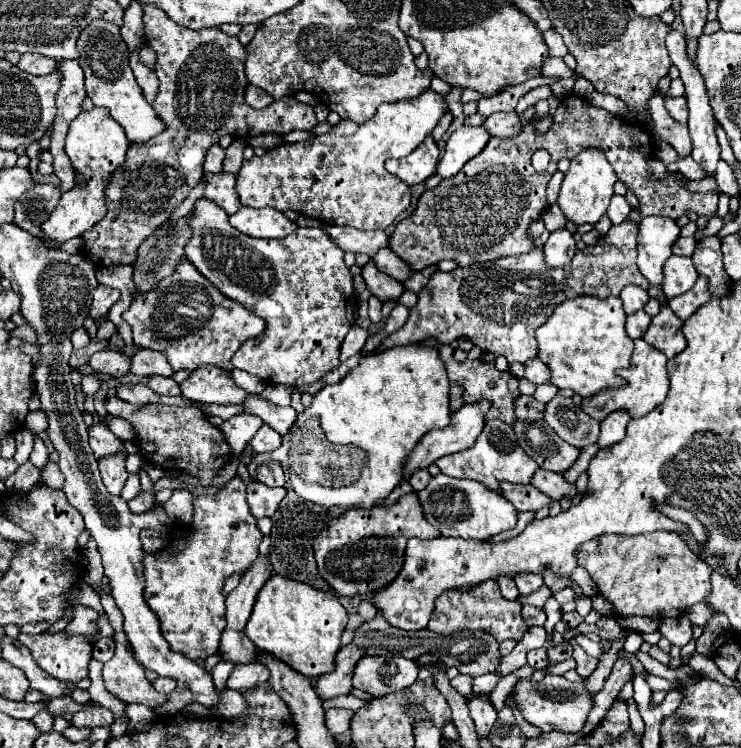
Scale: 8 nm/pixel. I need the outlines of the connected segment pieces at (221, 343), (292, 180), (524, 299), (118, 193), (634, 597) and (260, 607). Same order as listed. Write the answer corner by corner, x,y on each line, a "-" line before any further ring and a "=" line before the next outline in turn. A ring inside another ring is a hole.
182,257
180,259
180,263
176,265
176,269
174,269
174,273
170,275
170,277
164,277
164,279
160,279
160,281
156,281
156,285
154,285
154,289
150,289
150,291
146,291
146,293
140,293
134,301
132,301
132,305
130,305
130,309
122,315
124,317
124,321
126,323
130,323
130,327
132,327
132,333
134,333
134,343
136,345
140,345
140,347
148,347
148,349
154,349
154,351
160,351
160,353
164,353
166,355
166,359
168,359
168,363
172,365
172,369
174,371
180,371
180,369
188,369
188,371
194,371
196,367
200,367
200,365
206,365
206,363
210,363
210,365
216,365
216,367
222,367
222,369
226,369
226,371
232,371
232,363
230,363
230,359
232,359
232,355
240,349
240,345
246,341
246,339
252,339
252,337
258,337
264,329
266,329
266,321
264,319
260,319
260,317
256,317
250,309
246,309
244,305
240,305
238,301
232,301
232,299
228,299
224,293
220,293
186,257
-
170,307
178,307
178,317
176,317
176,321
174,321
174,313
170,315
170,311
164,311
164,309
170,309
-
168,319
170,321
174,321
174,323
178,323
172,331
168,331
=
426,89
418,97
380,105
376,115
364,125
342,119
326,135
318,135
310,141
300,143
284,143
276,149
266,151
262,157
254,155
250,161
244,161
240,171
236,173
238,197
242,205
248,207
274,207
278,211
292,209
310,219
320,219
328,225
348,225
356,229
386,229
410,205
410,187
396,175
388,173
384,169
384,161
388,157
406,157
408,153
412,153
432,133
440,117
446,113
448,103
444,101
444,95
=
626,219
620,225
612,225
596,245
588,245
584,251
578,251
564,269
548,269
538,247
520,257
502,257
494,263
456,267
450,273
436,271
420,291
416,307
410,309
406,325
386,337
378,351
394,345
418,343
430,337
438,343
466,337
488,353
504,355
508,363
524,363
538,353
534,345
534,329
542,325
550,317
552,309
564,299
572,299
576,295
596,295
600,299
612,295
618,297
628,283
642,289
650,287
648,279
636,267
636,237
638,227
632,221
=
142,3
142,11
146,41
158,55
154,71
160,87
152,107
166,127
146,143
132,143
122,169
116,169
108,179
108,213
82,235
86,255
98,267
136,261
142,241
168,221
172,211
200,183
204,175
204,155
222,135
250,139
262,133
286,135
296,129
312,131
318,125
314,109
294,97
274,101
270,103
270,109
262,111
246,105
246,49
238,37
230,37
216,27
202,31
184,29
152,3
=
656,531
648,535
604,535
580,545
580,567
594,579
598,591
612,603
616,617
650,615
652,619
680,617
688,607
708,599
710,567
690,551
676,533
=
274,573
256,597
246,635
254,641
256,649
272,653
314,683
318,675
334,669
334,655
340,649
340,635
346,629
346,623
346,609
334,593

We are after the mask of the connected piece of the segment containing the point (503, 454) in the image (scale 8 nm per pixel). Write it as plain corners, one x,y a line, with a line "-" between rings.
499,419
486,421
478,441
474,443
474,447
462,451
462,453
440,457
436,461
436,465
440,467
440,471
444,475
452,475
452,477
458,477
458,479
474,479
474,481
478,481
478,483
482,483
482,485
486,485
486,487
490,487
494,491
500,491
500,487
498,487
500,481
530,483
530,477
538,469
536,461
532,461
524,453
524,449
518,445
512,427

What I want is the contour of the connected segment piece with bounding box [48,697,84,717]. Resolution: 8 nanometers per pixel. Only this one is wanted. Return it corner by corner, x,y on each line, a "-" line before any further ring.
58,697
58,699
50,699
50,713
54,715
54,717
58,717
62,711
70,711
70,713
76,713
76,709
80,709
80,707
84,707
84,705
78,705
78,703
74,703
70,697

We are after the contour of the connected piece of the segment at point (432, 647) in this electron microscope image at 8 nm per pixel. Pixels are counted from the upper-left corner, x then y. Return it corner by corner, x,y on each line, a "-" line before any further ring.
378,615
374,621
362,623
354,631
352,643
358,645
360,649
364,649
366,655
398,655
398,657
406,657
406,659
418,659
420,655
430,653
430,655
444,659
446,667
456,667
460,673
468,673
472,677
496,671
496,667
500,665
500,659
502,659
500,643
488,631
462,629
462,631
456,631
454,635
442,635
442,633
434,633
430,629
404,631
404,629
388,625
388,621
382,615

